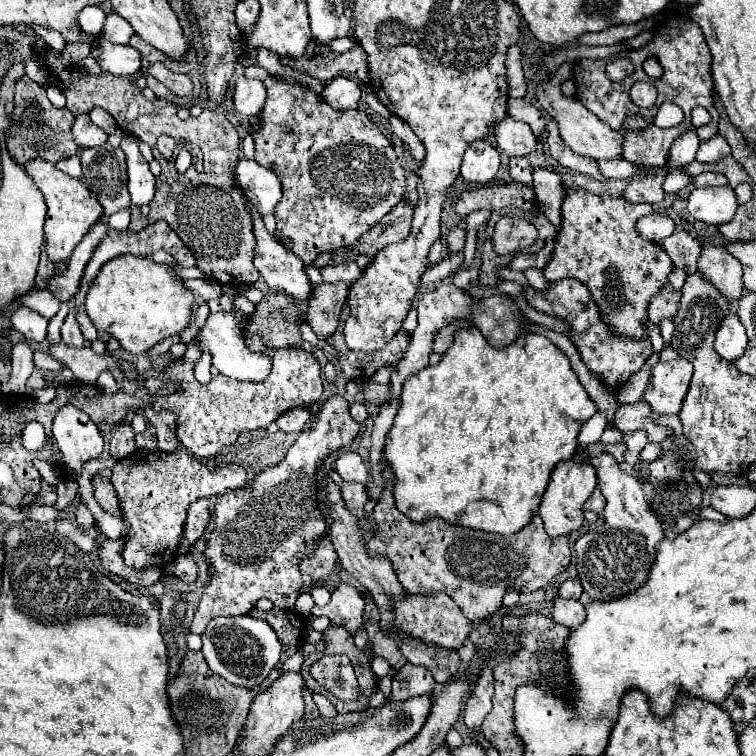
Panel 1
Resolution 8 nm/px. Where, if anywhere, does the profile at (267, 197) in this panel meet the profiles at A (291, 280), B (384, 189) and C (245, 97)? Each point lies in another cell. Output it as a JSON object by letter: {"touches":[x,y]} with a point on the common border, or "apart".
{"A":{"touches":[257,210]},"B":{"touches":[277,177]},"C":"apart"}

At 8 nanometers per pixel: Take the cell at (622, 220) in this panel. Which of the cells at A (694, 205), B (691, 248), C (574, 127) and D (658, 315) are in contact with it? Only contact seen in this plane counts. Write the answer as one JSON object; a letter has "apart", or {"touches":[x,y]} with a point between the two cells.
{"A":"apart","B":{"touches":[667,254]},"C":"apart","D":{"touches":[651,299]}}

